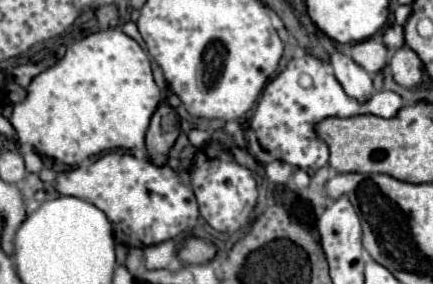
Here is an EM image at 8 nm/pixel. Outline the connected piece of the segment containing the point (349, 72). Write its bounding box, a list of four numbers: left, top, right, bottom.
[330,52,374,104]

